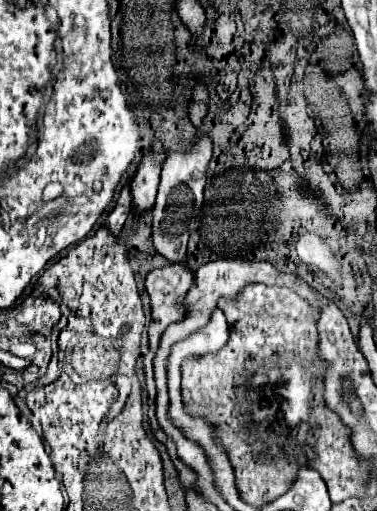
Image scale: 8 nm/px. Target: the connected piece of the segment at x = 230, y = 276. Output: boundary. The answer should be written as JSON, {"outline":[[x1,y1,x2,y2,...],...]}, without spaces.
{"outline":[[215,260,215,262,209,262,205,266,201,266,197,272,195,272,195,286,189,290,187,298,185,298,185,306,189,310,189,314,211,314,211,310,217,308,217,302,219,298,239,298,241,290,249,284,265,284,265,286,287,286,291,290,295,290,299,296,301,296,301,290,303,290,303,284,305,288,311,288,303,278,299,278,297,274,293,272,283,272,279,270,275,264,271,262,255,262,255,260]]}

